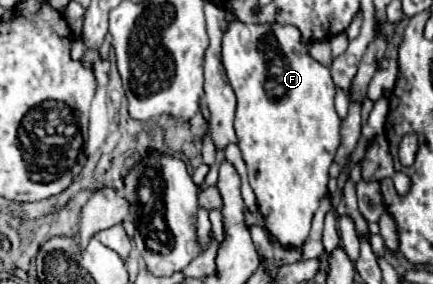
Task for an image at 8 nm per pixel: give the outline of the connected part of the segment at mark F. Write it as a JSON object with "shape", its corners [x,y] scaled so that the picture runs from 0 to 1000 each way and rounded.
{"shape":[[[552,81],[529,88],[515,123],[515,229],[529,292],[547,335],[543,461],[552,525],[561,539],[575,644],[594,687],[617,806],[658,877],[691,870],[714,813],[718,771],[737,729],[741,694],[755,680],[760,588],[783,518],[783,405],[769,377],[774,299],[760,236],[732,222],[718,194],[718,151],[695,137],[695,109],[677,88],[649,81]]]}

